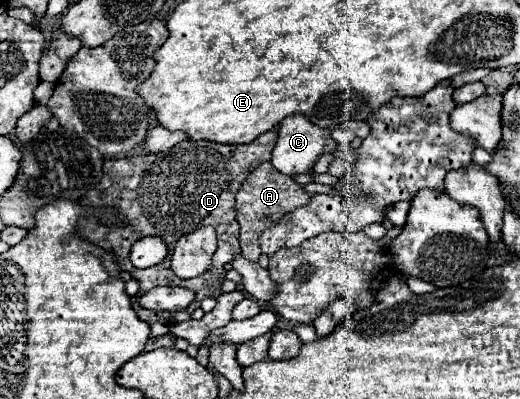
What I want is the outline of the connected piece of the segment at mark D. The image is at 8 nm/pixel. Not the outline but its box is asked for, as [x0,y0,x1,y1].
[78,132,276,322]

